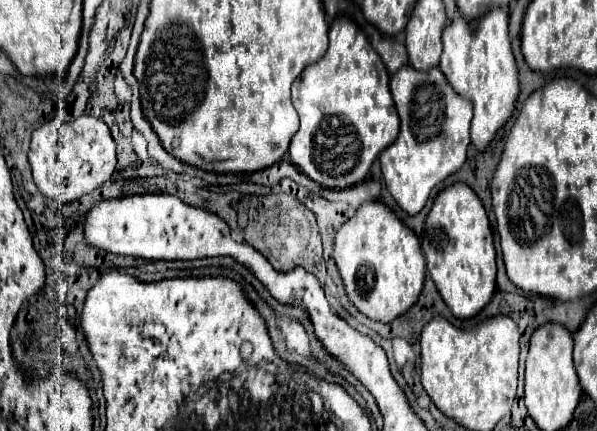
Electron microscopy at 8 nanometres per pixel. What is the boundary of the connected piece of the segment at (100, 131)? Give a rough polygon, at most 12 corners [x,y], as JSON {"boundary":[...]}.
{"boundary":[[84,115],[32,133],[42,195],[72,203],[112,177],[116,147]]}

